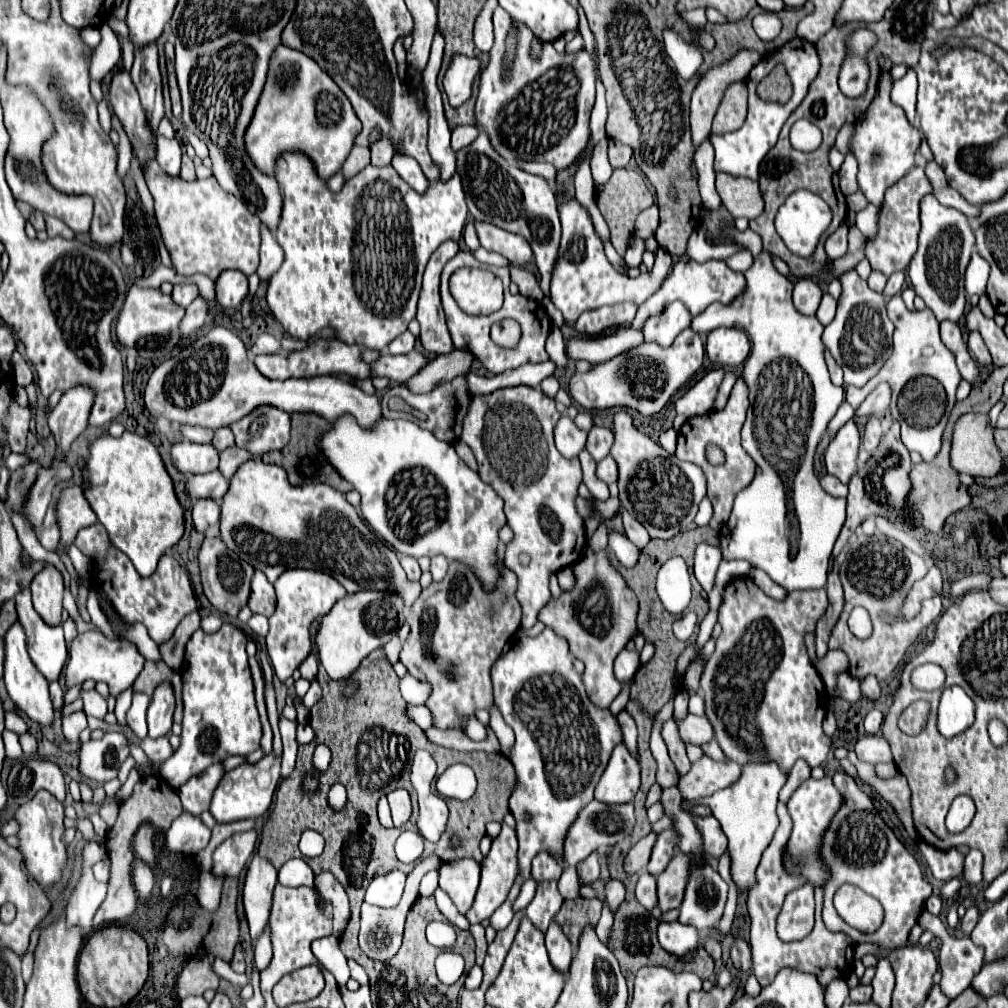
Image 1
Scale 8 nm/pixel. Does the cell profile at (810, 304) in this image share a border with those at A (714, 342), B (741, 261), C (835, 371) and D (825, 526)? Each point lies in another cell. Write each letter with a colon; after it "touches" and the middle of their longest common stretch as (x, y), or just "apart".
A: apart
B: apart
C: apart
D: touches (795, 306)

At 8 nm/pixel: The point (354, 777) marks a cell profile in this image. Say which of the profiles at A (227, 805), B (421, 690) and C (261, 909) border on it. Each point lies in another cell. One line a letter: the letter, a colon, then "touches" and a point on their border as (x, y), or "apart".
A: touches (276, 789)
B: touches (400, 691)
C: touches (267, 859)

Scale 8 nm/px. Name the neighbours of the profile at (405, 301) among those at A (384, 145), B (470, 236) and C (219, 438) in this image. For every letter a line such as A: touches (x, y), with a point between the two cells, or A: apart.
A: touches (379, 166)
B: touches (464, 227)
C: apart

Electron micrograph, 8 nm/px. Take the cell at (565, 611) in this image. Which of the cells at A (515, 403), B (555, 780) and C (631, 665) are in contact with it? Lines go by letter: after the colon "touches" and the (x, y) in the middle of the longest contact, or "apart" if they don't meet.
A: touches (581, 558)
B: touches (588, 697)
C: touches (613, 670)

